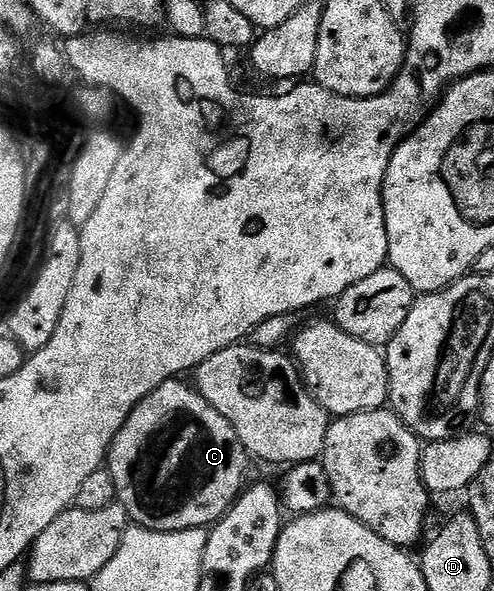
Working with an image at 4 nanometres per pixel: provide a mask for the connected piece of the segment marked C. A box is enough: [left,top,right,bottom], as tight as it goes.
[107,379,247,533]

